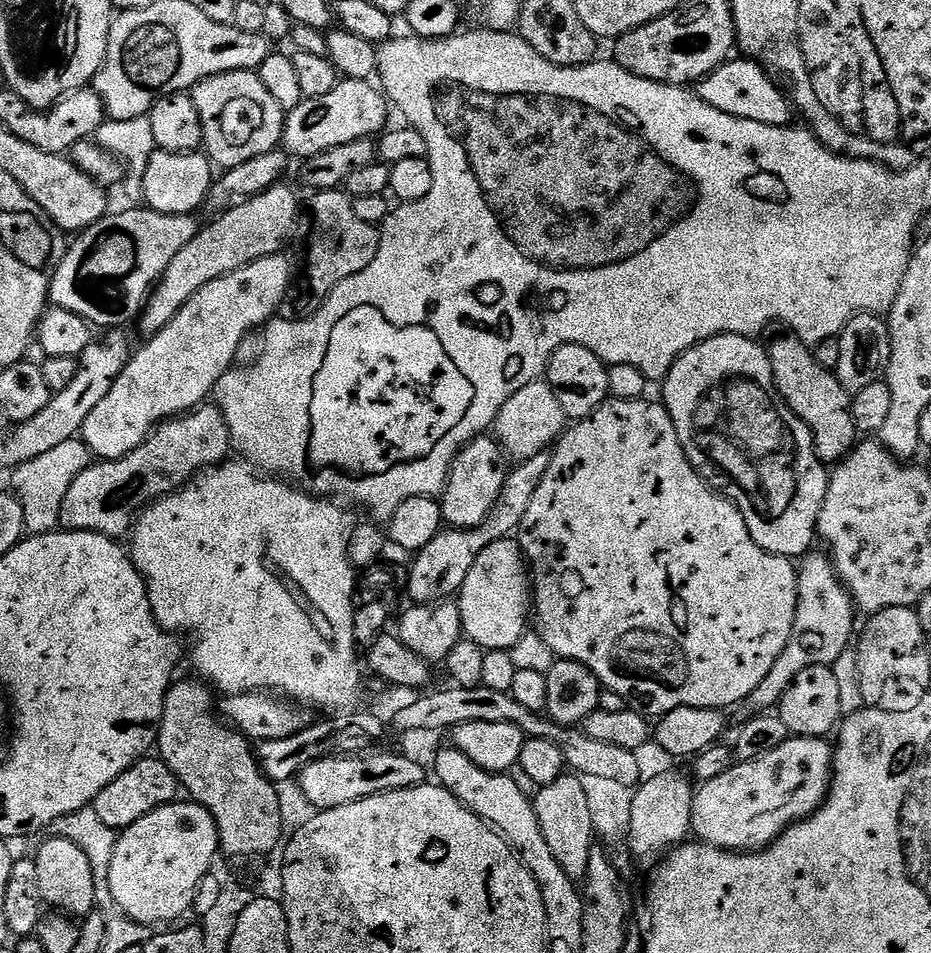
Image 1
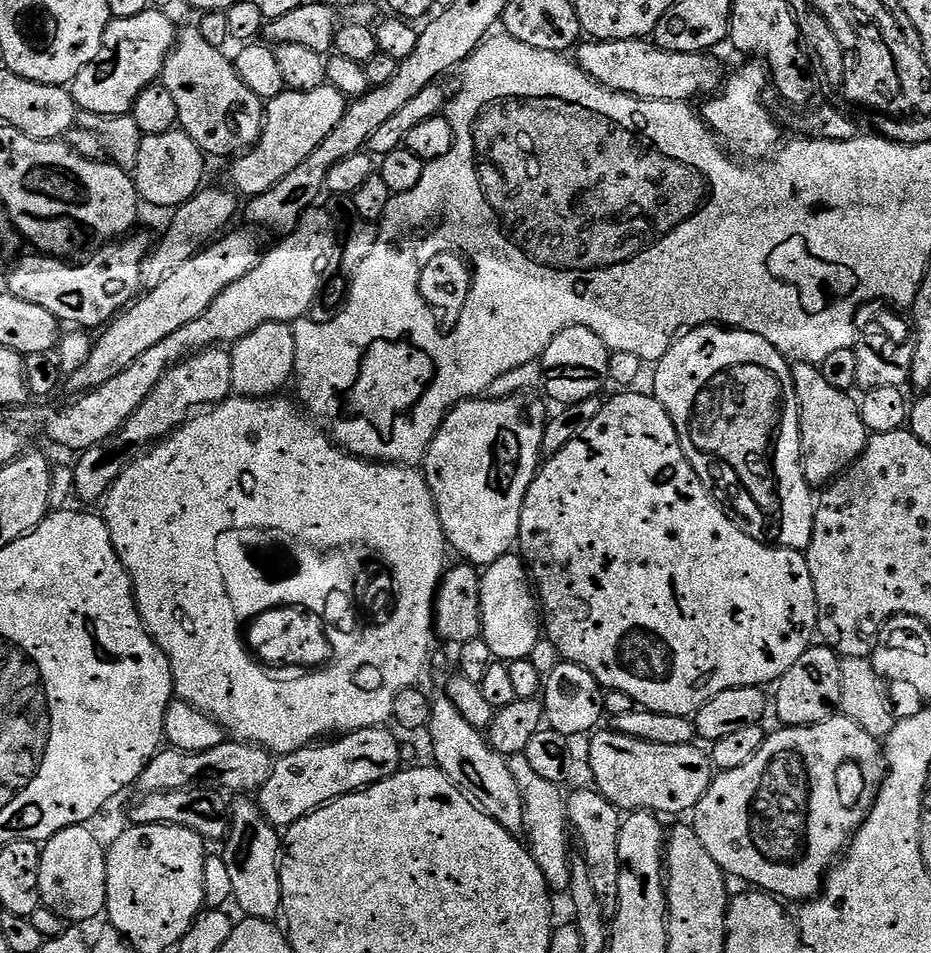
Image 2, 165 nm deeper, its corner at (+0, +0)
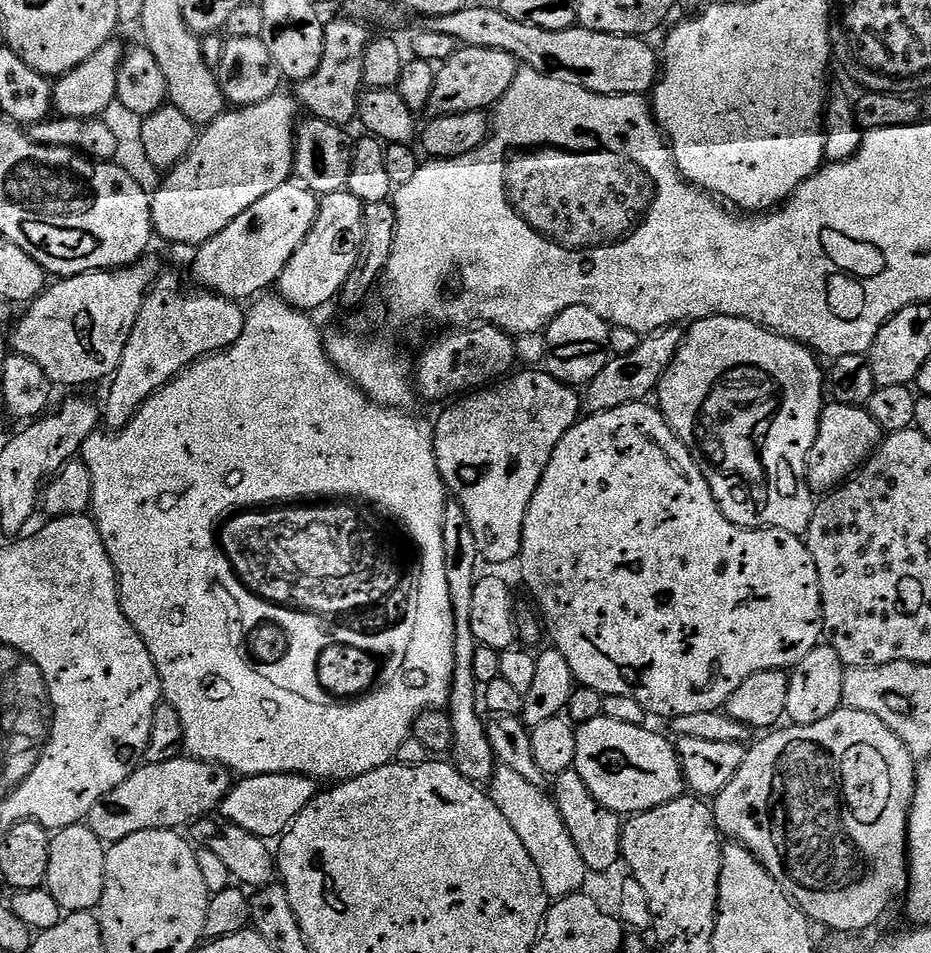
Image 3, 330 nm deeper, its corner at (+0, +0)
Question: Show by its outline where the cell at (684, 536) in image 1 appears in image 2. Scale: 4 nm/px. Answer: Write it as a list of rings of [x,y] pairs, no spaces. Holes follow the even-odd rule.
[[[640,390],[621,391],[619,394],[616,394],[620,396],[614,397],[612,401],[609,399],[605,402],[602,410],[598,410],[598,418],[594,418],[594,422],[590,422],[590,426],[586,426],[586,430],[582,430],[582,434],[578,434],[578,438],[566,442],[566,446],[562,446],[562,450],[558,450],[558,454],[547,457],[541,463],[536,476],[532,479],[530,490],[526,494],[526,502],[522,506],[518,548],[522,553],[523,561],[527,565],[531,579],[534,581],[534,588],[538,593],[538,600],[543,608],[542,624],[546,629],[547,639],[552,640],[565,661],[584,667],[605,689],[626,694],[637,706],[644,708],[647,712],[674,714],[675,716],[692,718],[695,717],[696,711],[699,708],[706,706],[710,702],[710,698],[715,698],[718,694],[722,694],[722,690],[759,688],[761,686],[775,685],[786,674],[786,670],[790,670],[790,666],[794,666],[794,662],[798,662],[798,658],[802,658],[802,654],[806,654],[806,650],[813,647],[814,637],[817,635],[814,582],[810,578],[810,566],[808,565],[807,555],[804,552],[796,552],[793,548],[773,548],[770,544],[758,542],[725,511],[720,501],[700,481],[698,474],[694,470],[694,466],[690,466],[690,462],[680,445],[680,439],[678,438],[676,427],[670,418],[670,414],[666,414],[664,407],[656,401],[655,395],[647,394],[648,396],[643,396],[642,393],[636,391]]]

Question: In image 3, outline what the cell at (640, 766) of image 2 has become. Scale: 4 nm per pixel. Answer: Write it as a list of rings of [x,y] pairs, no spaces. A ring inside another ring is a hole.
[[[602,714],[576,728],[574,767],[590,794],[617,814],[654,810],[686,792],[682,766],[671,739],[668,741],[660,732],[651,732],[648,726],[614,722],[614,718]]]

